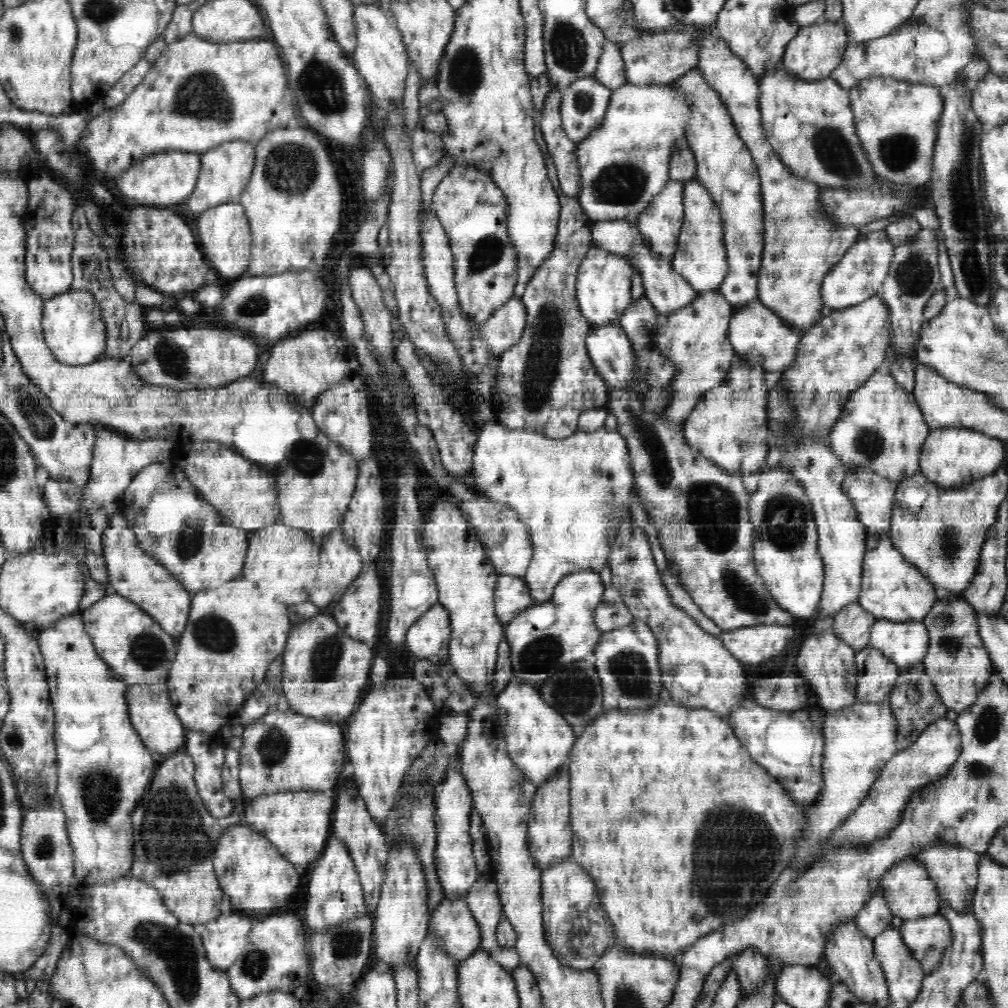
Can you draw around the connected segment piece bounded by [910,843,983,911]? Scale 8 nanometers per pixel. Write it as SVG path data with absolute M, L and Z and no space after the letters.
M936 844L928 850L916 852L910 857L926 870L929 878L934 882L940 899L950 907L956 908L957 911L963 911L964 908L973 907L972 899L974 898L975 886L978 880L978 868L981 863L983 854L968 848L957 848L950 844Z

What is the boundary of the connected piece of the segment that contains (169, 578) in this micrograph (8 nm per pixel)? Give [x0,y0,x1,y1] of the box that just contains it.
[102,511,193,639]

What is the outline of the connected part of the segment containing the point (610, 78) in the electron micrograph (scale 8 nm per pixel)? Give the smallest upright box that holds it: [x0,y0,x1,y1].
[594,38,626,90]

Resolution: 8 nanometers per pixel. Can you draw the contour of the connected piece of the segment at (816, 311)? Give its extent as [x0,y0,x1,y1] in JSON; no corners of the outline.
[697,36,860,331]

